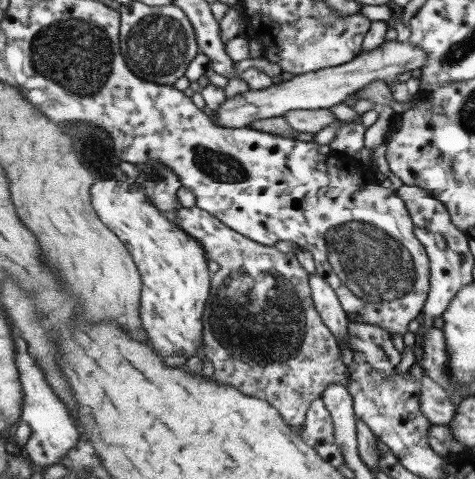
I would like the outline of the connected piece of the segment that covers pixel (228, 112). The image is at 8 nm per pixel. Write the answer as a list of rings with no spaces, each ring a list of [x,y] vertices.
[[[395,39],[383,41],[369,51],[360,51],[349,62],[311,71],[303,75],[295,75],[289,81],[282,81],[264,90],[251,91],[250,89],[227,98],[213,111],[212,120],[225,128],[247,128],[254,120],[273,119],[281,117],[289,110],[316,110],[329,109],[343,103],[355,91],[360,90],[375,80],[389,81],[403,79],[415,74],[427,64],[427,53],[411,43],[397,42]]]

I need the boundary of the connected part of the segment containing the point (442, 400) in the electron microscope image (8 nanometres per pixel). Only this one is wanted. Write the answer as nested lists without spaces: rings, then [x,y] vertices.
[[[423,372],[419,386],[419,411],[431,424],[449,424],[455,416],[455,403]]]

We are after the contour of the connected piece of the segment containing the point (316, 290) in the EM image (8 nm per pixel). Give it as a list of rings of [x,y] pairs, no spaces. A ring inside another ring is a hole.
[[[317,273],[309,275],[309,284],[312,287],[311,298],[317,312],[320,313],[321,320],[328,325],[329,331],[335,336],[337,344],[343,343],[345,333],[347,333],[348,320],[339,304],[335,291]]]

